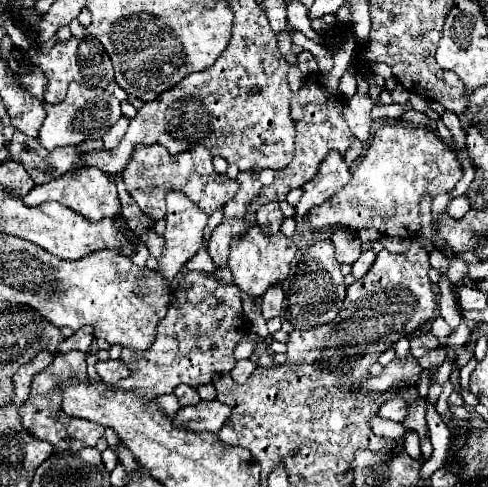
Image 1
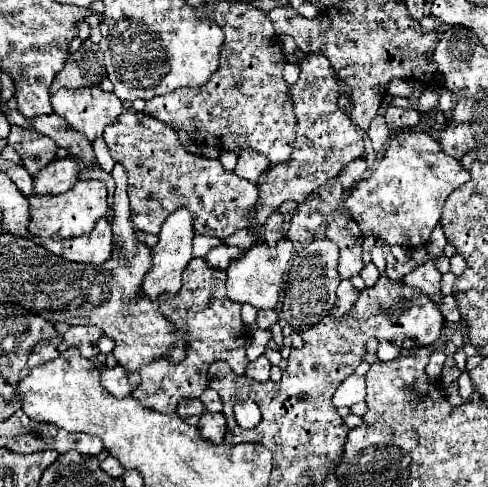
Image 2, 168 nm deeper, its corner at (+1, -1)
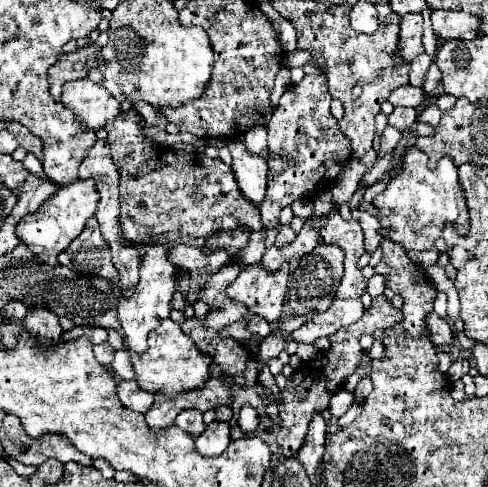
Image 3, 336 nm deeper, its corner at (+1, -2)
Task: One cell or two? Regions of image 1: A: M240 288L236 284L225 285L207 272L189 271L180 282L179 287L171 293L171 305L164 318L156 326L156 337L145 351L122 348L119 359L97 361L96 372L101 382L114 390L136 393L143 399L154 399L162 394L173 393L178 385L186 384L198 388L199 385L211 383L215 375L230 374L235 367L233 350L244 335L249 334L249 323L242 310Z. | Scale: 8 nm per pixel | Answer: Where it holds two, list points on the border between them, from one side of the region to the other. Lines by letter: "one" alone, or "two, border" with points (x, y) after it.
A: two, border (119, 358), (128, 369), (128, 373), (111, 386)

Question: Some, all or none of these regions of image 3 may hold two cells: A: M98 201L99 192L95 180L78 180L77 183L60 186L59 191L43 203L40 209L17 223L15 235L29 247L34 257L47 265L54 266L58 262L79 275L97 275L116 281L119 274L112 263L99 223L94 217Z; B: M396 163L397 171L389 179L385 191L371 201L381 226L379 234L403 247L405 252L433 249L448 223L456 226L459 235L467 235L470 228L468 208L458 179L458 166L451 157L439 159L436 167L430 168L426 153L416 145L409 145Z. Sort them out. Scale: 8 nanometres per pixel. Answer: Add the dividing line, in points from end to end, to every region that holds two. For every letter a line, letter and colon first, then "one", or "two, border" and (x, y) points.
A: two, border (93, 216), (85, 223), (82, 231), (66, 249), (57, 256), (58, 261)
B: one

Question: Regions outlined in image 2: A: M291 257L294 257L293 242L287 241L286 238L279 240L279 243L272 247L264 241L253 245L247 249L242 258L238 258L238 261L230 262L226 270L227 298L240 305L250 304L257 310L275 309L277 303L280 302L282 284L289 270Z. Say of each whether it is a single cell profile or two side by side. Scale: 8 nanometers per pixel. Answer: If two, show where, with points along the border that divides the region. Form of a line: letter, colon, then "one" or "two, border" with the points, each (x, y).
A: one

